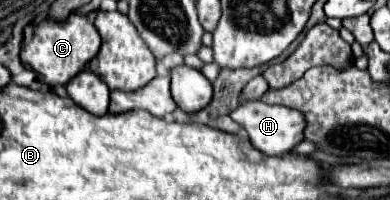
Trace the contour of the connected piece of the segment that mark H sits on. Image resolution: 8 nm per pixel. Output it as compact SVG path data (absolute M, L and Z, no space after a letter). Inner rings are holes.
M264 102L242 104L230 114L230 118L242 126L250 144L268 156L282 156L282 154L290 152L298 142L302 142L302 130L306 126L304 116L298 110L284 108L284 106L270 106Z

